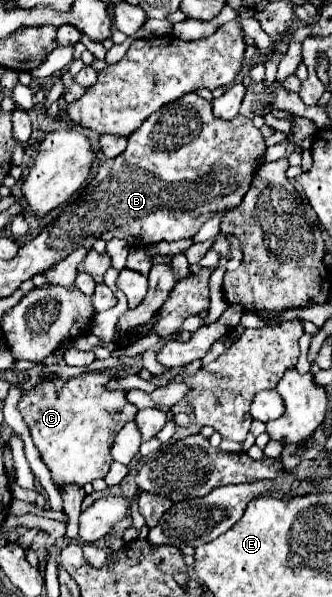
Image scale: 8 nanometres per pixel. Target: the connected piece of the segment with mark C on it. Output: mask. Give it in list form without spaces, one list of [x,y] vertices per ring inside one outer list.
[[[112,369],[100,373],[84,373],[66,381],[60,389],[48,381],[26,391],[18,403],[34,445],[42,453],[42,461],[52,473],[56,485],[84,485],[108,473],[112,463],[110,447],[116,433],[130,423],[138,407],[126,399],[126,389],[110,391],[106,385],[116,377]]]

